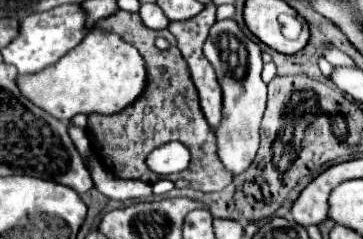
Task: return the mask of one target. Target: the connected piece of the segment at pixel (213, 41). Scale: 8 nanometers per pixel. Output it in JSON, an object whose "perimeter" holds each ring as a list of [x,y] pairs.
{"perimeter":[[[228,18],[212,26],[204,44],[204,56],[216,68],[218,82],[224,92],[222,124],[216,128],[218,156],[230,172],[240,174],[252,164],[260,144],[260,120],[266,110],[266,84],[260,78],[262,50],[240,30],[234,18]]]}

